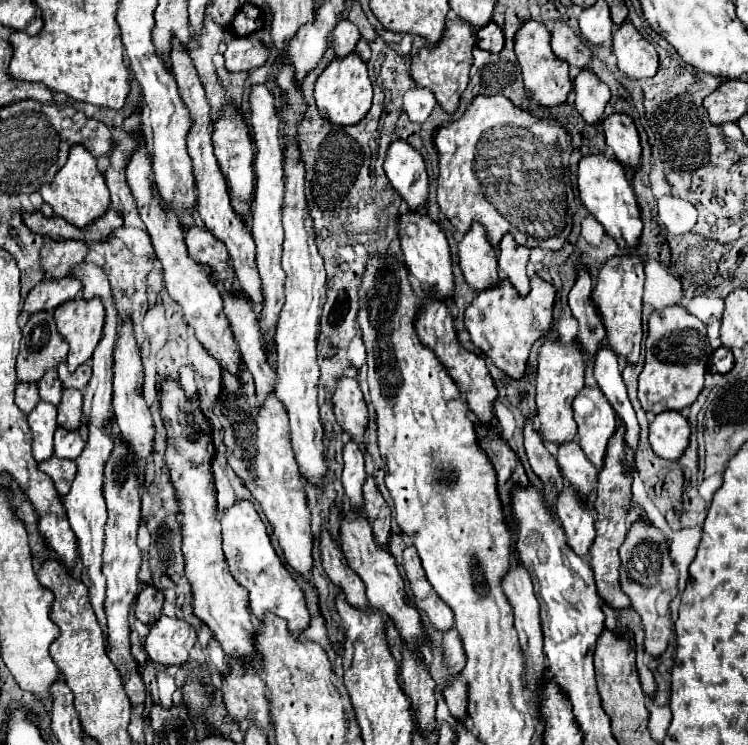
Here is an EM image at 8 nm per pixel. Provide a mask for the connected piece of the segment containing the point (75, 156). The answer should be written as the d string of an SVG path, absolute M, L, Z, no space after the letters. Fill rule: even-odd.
M72 146L64 168L58 170L54 180L40 192L42 192L44 202L48 202L54 208L56 216L64 218L66 222L70 222L78 228L84 228L90 222L98 220L102 214L106 214L106 210L110 206L110 192L108 192L106 180L98 172L96 158L84 146Z

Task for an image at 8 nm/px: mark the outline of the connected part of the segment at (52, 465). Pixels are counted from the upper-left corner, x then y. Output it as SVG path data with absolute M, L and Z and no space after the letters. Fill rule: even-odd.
M52 456L48 462L42 462L38 468L52 478L60 496L68 494L70 482L74 480L74 474L76 474L76 462L74 460L60 460L60 458Z

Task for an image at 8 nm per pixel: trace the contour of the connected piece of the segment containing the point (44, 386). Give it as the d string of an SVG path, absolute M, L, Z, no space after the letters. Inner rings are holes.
M48 370L46 376L38 382L38 390L40 390L40 398L44 402L50 402L54 406L58 406L58 402L62 400L62 382L58 382L58 374L56 370Z

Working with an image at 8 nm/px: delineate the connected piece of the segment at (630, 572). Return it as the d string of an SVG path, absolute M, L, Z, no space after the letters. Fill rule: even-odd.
M636 520L632 524L626 542L620 546L620 558L622 558L620 586L626 592L626 596L630 598L632 608L628 608L628 610L614 610L614 608L604 606L606 628L614 630L614 632L630 630L634 634L634 644L636 644L636 654L638 654L636 664L638 664L640 682L642 682L644 692L652 698L656 694L656 680L654 680L654 674L644 664L644 646L646 646L646 654L650 654L652 658L658 658L660 654L664 654L664 650L668 646L668 636L672 632L672 620L670 620L670 616L660 616L658 614L656 598L662 592L668 592L672 596L676 594L678 572L676 572L676 568L674 568L674 564L670 560L666 538L662 536L662 532L658 528L654 528L646 520ZM640 618L642 618L642 626L644 626L644 632L646 632L646 640L644 640L644 632L642 632L642 626L640 626Z

